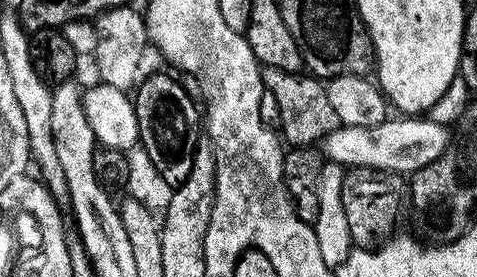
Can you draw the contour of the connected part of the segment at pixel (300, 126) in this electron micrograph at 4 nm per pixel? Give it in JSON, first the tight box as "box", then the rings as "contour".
{"box":[263,66,341,147],"contour":[[[268,66],[263,70],[263,88],[273,92],[273,96],[277,96],[277,108],[281,108],[281,124],[278,129],[281,131],[282,141],[291,142],[287,144],[292,147],[314,147],[322,143],[323,137],[341,124],[327,95],[326,85],[310,73],[290,74]]]}

